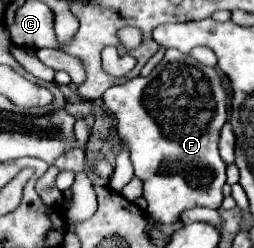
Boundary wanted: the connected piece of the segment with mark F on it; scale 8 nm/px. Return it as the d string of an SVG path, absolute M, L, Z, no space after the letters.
M166 50L162 62L150 76L132 78L126 84L112 86L102 96L104 104L118 118L116 134L130 148L134 174L144 182L144 198L148 202L146 214L156 224L172 226L180 214L194 206L218 208L222 202L222 186L226 184L226 164L218 154L220 128L228 120L228 92L222 86L222 76L216 68L204 64L190 64L180 50Z

